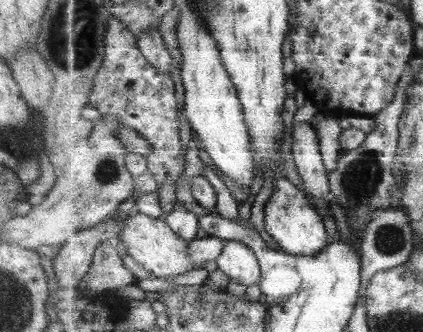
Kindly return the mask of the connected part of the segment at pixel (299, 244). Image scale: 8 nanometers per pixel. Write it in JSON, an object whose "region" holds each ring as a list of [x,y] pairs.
{"region":[[[275,177],[275,193],[269,198],[265,208],[265,231],[278,243],[279,249],[290,255],[318,255],[331,242],[326,233],[324,218],[314,210],[306,194],[285,177]]]}

